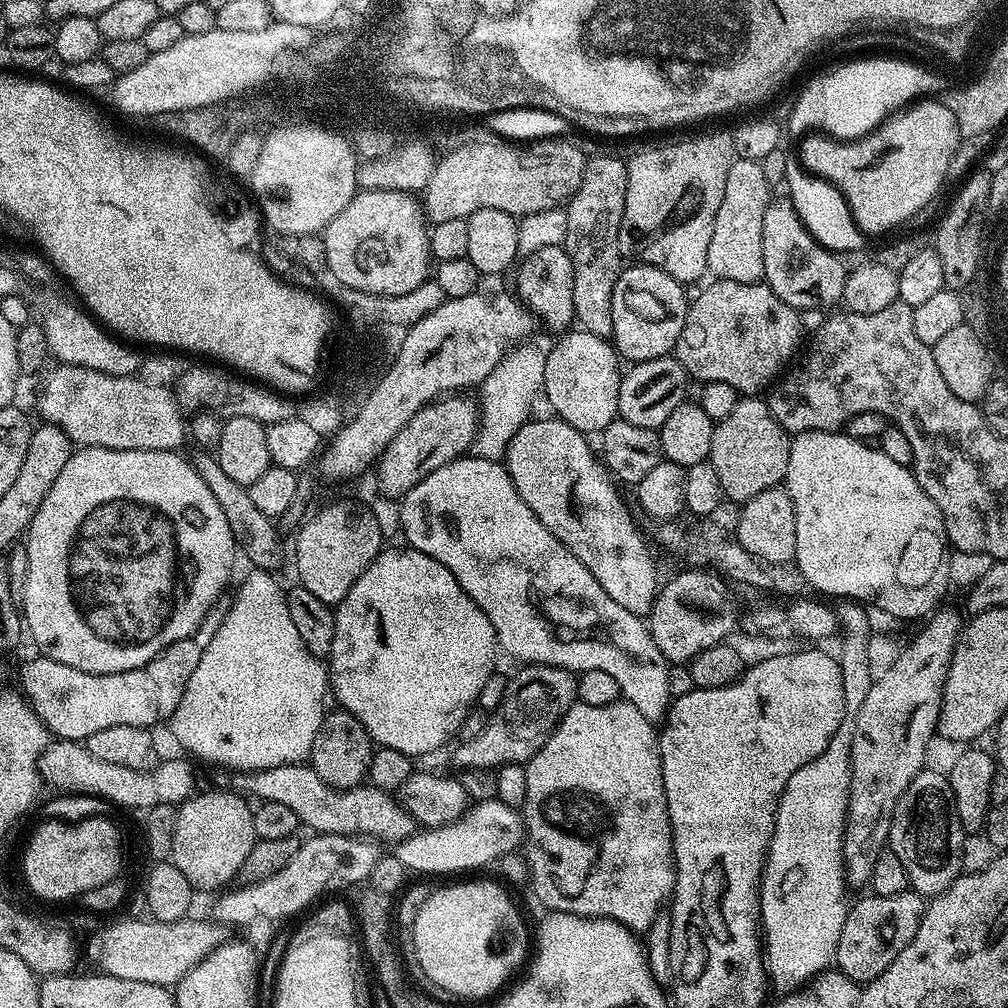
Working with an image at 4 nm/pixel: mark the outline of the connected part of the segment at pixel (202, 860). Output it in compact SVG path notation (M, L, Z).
M235 791L199 792L189 796L176 809L170 863L182 870L186 882L190 882L197 893L216 894L227 889L239 877L242 862L246 862L250 850L257 842L252 817L254 808L251 803L247 804L249 801L243 795Z

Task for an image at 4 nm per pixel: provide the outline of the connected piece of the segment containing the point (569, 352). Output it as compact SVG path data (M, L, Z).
M568 330L552 349L547 349L544 364L544 382L542 388L549 394L554 413L559 419L565 420L574 430L585 434L603 433L610 422L618 416L618 390L622 375L621 357L615 347L605 337L595 336L583 330Z

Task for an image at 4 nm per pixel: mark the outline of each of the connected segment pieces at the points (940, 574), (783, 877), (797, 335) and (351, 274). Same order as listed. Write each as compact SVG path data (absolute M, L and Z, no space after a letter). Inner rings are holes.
M837 430L834 432L798 432L791 437L790 440L790 458L788 459L788 465L786 466L786 474L782 481L783 487L788 489L790 498L792 499L792 505L794 506L794 518L796 519L796 559L794 561L797 568L799 568L802 575L805 576L805 582L809 589L817 588L820 593L825 597L828 596L844 596L840 598L847 598L852 602L863 602L865 605L873 604L876 608L881 608L888 616L897 616L900 620L916 620L921 616L921 618L927 617L929 613L933 611L941 603L940 599L944 596L944 591L950 588L950 583L948 580L948 570L949 570L949 557L950 557L950 545L948 543L948 535L944 529L944 523L942 522L942 514L938 510L938 506L934 506L934 502L930 502L930 498L926 494L926 490L922 490L922 486L918 486L916 477L911 469L911 467L894 462L894 458L886 458L886 454L881 452L879 447L873 446L871 443L855 440L850 438L843 431Z
M841 730L834 734L834 738L830 738L826 750L822 750L822 754L818 754L818 758L806 762L806 766L802 766L802 770L794 770L793 776L790 777L790 782L786 782L786 790L780 799L780 805L776 811L774 834L768 847L768 855L764 857L764 871L760 873L760 922L762 925L764 967L767 979L770 981L771 987L773 984L777 988L777 993L787 994L803 988L812 977L820 975L836 959L838 938L842 934L842 926L846 922L846 914L850 907L850 899L848 900L850 884L846 879L846 857L844 855L844 826L848 822L848 799L852 793L850 790L851 781L852 734L851 731Z
M714 280L688 306L686 322L674 349L679 364L691 379L705 384L710 381L729 383L742 396L754 396L765 391L785 369L784 365L794 354L804 336L800 312L778 298L767 283L758 284Z
M394 190L357 191L323 230L327 271L354 290L388 296L407 294L429 279L429 231L421 201L415 195Z

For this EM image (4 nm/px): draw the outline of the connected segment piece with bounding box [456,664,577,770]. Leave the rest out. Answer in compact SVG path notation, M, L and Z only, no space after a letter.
M549 664L521 667L521 672L509 679L502 702L491 709L486 726L478 738L457 743L456 760L461 769L486 768L495 770L504 764L527 765L559 726L560 719L577 703L577 673Z

